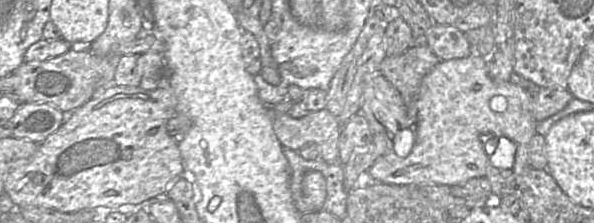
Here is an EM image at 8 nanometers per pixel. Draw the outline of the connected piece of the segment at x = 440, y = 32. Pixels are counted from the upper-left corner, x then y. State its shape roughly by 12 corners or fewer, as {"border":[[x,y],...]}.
{"border":[[433,24],[423,42],[440,61],[471,56],[465,34]]}

